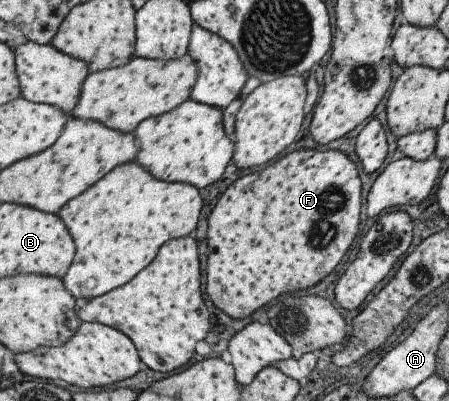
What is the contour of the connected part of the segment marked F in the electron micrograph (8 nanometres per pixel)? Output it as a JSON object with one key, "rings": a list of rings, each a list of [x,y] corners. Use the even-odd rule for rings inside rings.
{"rings":[[[299,149],[231,183],[208,218],[209,255],[204,277],[208,301],[229,317],[243,319],[279,295],[317,285],[343,261],[359,233],[361,195],[359,171],[339,150]]]}

